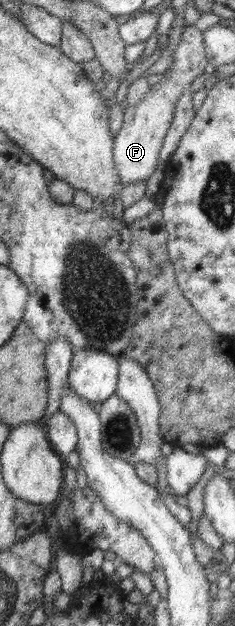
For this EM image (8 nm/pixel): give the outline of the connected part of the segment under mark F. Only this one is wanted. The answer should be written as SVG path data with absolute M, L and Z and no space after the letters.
M185 25L178 30L180 43L174 49L172 65L166 72L164 81L150 88L150 92L134 107L124 110L122 127L113 141L114 169L121 179L121 185L146 182L158 167L159 153L168 128L173 120L176 105L194 80L210 69L204 44L204 33L195 26Z

